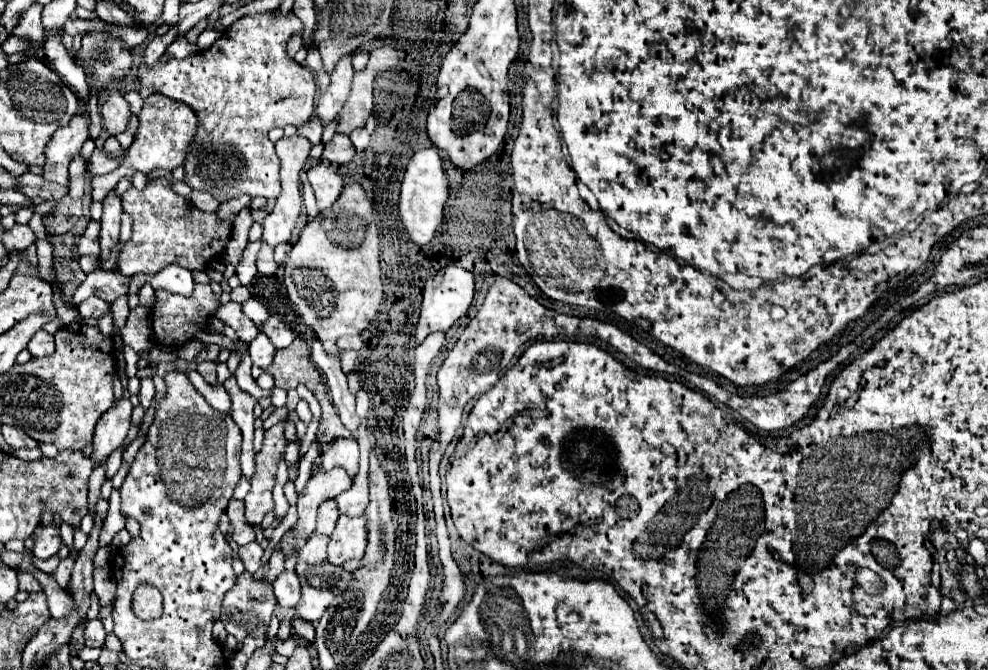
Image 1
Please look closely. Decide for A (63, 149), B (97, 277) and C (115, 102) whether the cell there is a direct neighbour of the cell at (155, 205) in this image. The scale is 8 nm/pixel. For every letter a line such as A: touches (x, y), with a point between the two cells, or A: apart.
A: apart
B: touches (122, 274)
C: apart

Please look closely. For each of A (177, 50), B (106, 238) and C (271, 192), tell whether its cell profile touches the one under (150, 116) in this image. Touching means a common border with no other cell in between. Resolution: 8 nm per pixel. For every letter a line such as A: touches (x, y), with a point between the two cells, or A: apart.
A: apart
B: touches (107, 193)
C: touches (191, 110)

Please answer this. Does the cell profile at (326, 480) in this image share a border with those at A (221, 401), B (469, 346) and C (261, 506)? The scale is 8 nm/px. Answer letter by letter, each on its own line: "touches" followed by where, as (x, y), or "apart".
A: apart
B: apart
C: apart

